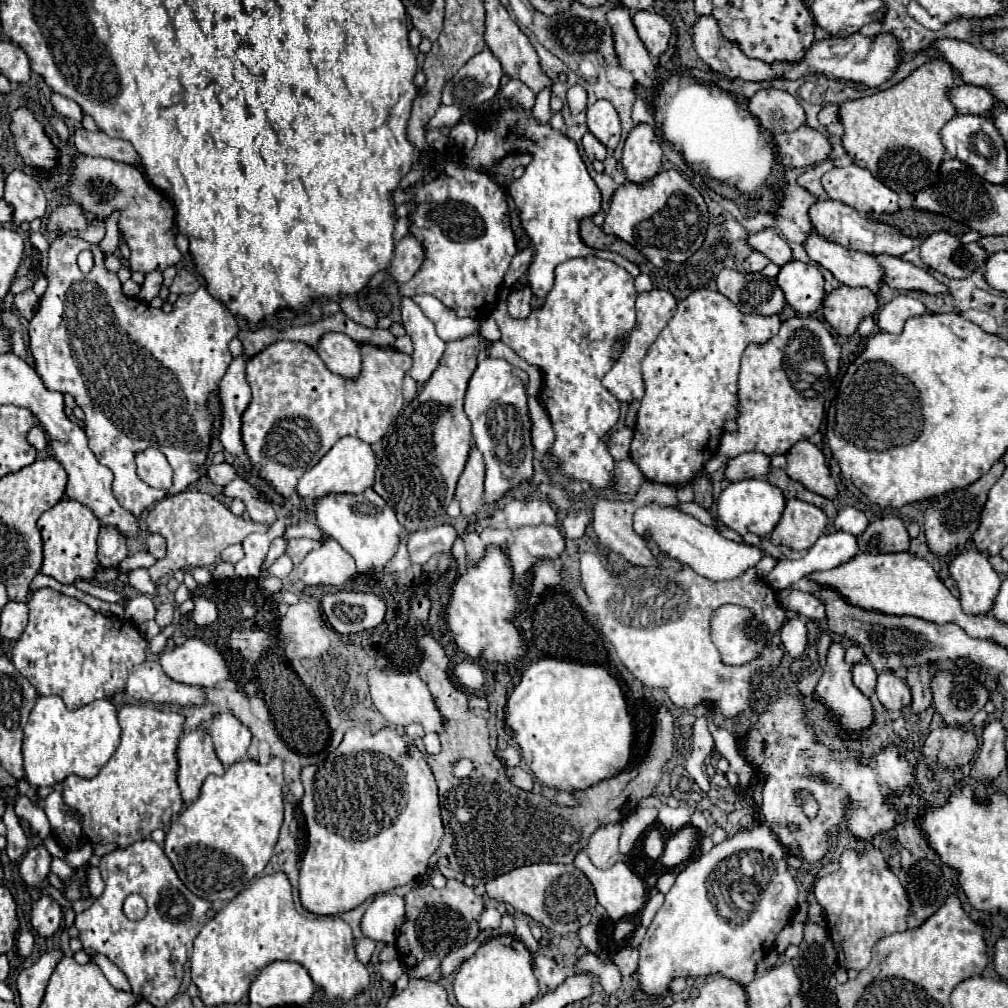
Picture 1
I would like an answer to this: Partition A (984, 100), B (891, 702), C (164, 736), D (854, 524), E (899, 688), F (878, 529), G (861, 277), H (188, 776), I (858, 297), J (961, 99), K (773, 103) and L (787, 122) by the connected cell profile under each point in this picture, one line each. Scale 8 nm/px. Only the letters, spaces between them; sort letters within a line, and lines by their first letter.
A J
B E
C
D
F
G
H
I
K L

